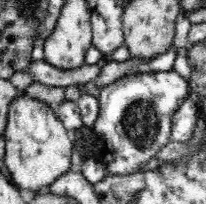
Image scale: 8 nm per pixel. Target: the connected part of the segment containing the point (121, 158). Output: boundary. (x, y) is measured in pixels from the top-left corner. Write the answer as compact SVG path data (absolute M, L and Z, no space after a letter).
M173 68L169 71L151 71L124 75L101 88L98 96L99 113L89 128L92 135L92 158L108 166L110 174L136 172L136 166L154 157L158 148L170 140L171 120L174 111L188 97L189 84L180 72Z

